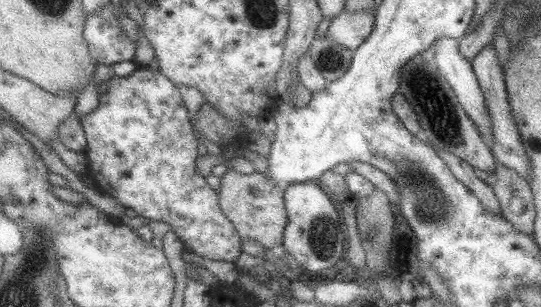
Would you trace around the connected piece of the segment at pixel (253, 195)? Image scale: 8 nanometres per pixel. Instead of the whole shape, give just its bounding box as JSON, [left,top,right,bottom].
[219,168,288,251]

